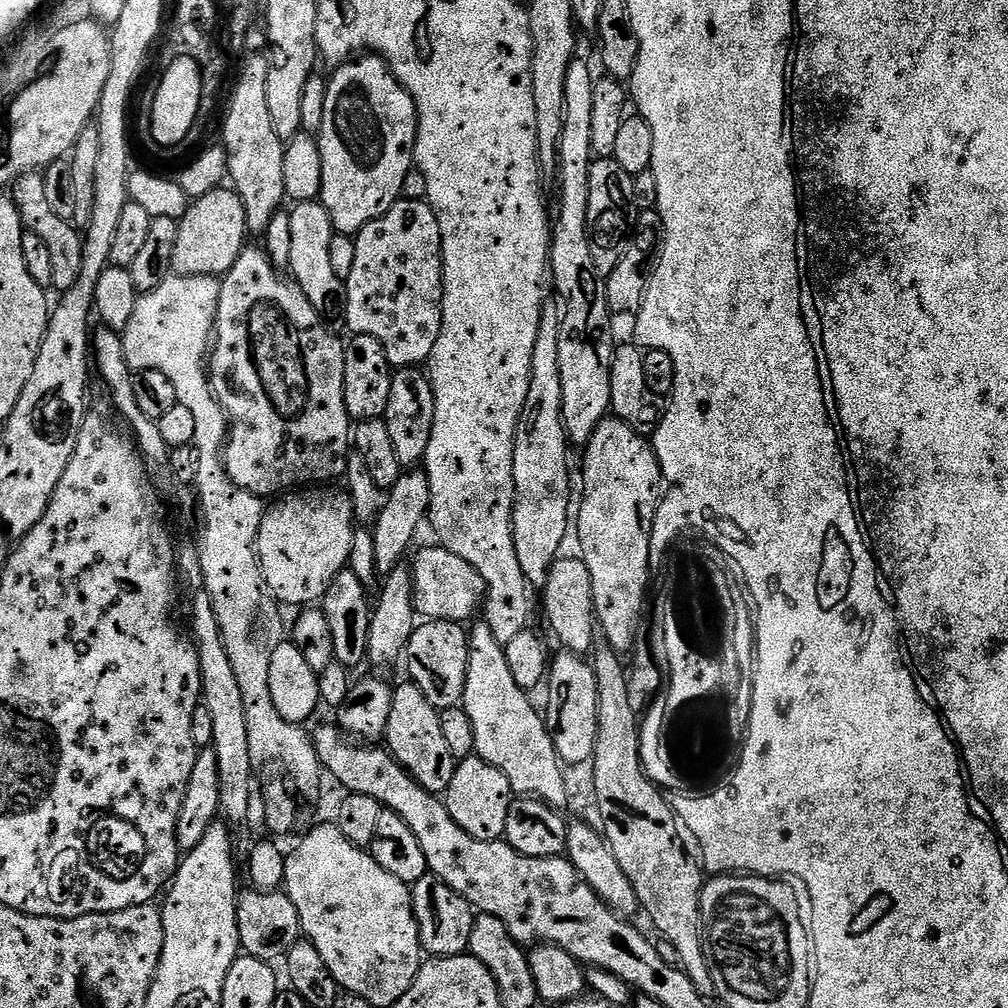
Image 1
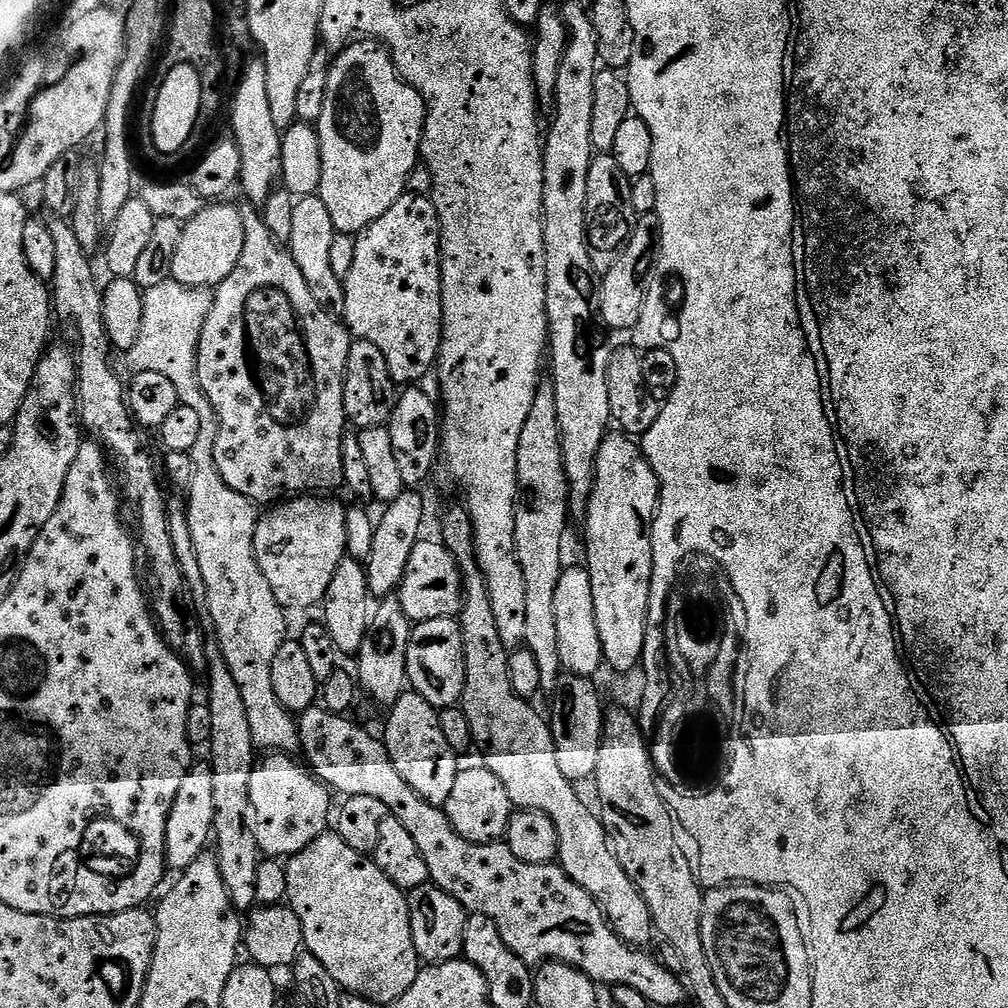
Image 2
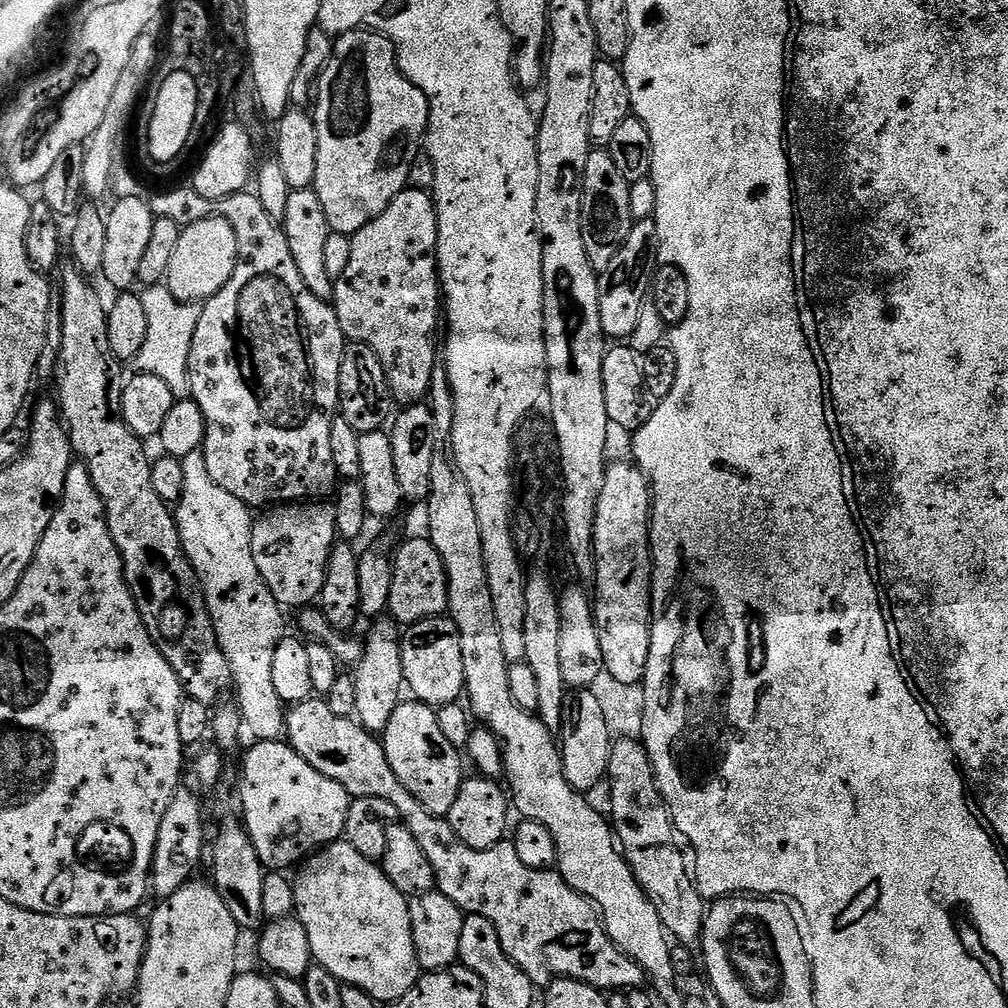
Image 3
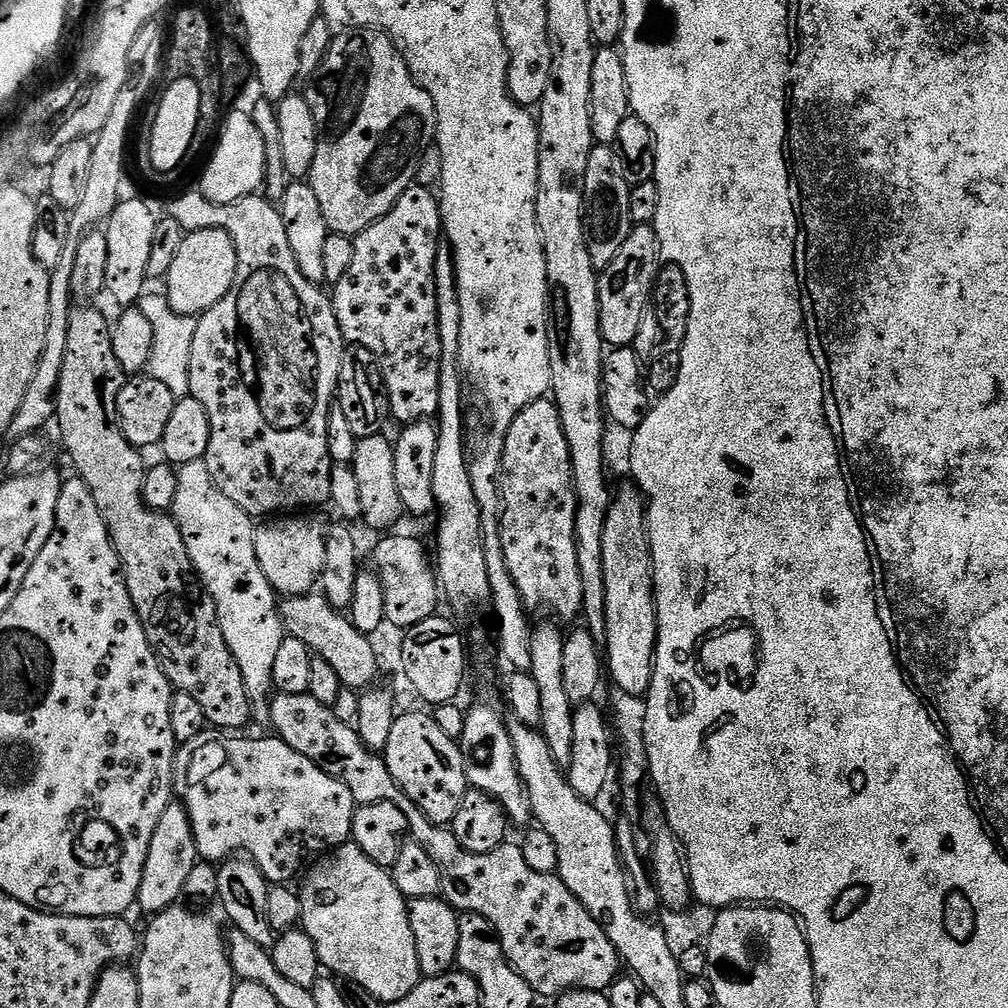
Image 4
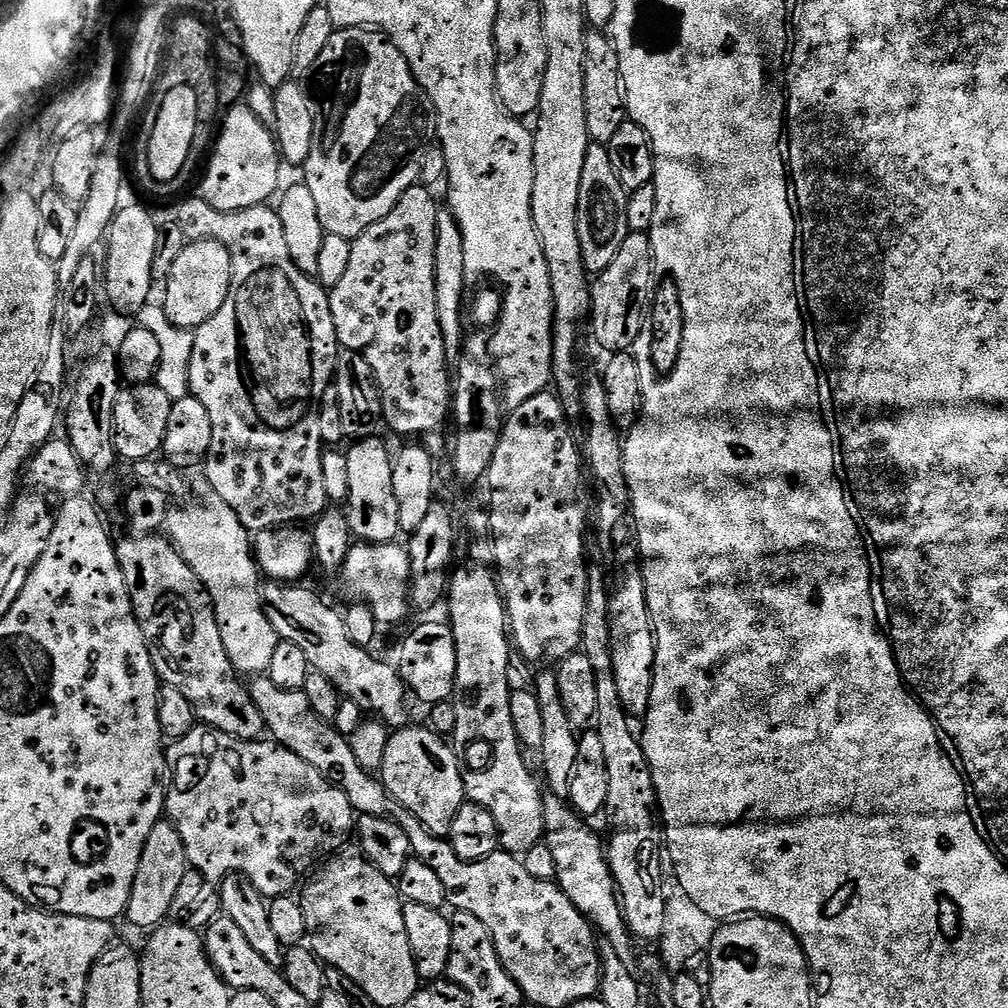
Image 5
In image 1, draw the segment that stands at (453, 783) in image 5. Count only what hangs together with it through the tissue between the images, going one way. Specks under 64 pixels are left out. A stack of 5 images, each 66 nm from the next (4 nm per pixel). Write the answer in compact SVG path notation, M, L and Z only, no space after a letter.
M411 682L396 684L390 706L390 722L384 731L387 751L426 790L437 794L447 792L450 778L454 778L457 761L450 754L448 743L442 735L440 712L422 694L422 690Z

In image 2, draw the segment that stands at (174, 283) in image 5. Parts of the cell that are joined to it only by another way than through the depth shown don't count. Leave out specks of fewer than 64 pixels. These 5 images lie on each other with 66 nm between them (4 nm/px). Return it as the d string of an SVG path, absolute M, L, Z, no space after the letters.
M212 202L201 207L200 213L184 224L178 250L174 250L172 279L187 288L215 289L245 259L244 227L237 205Z

